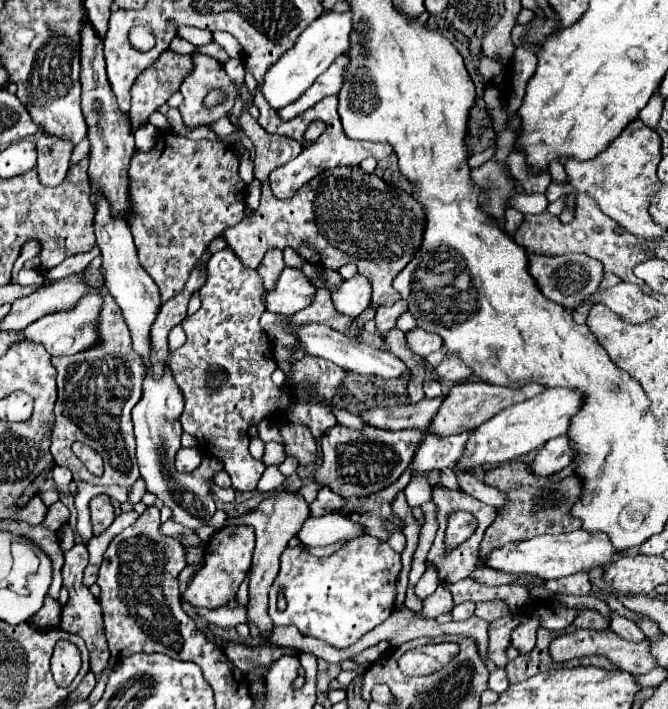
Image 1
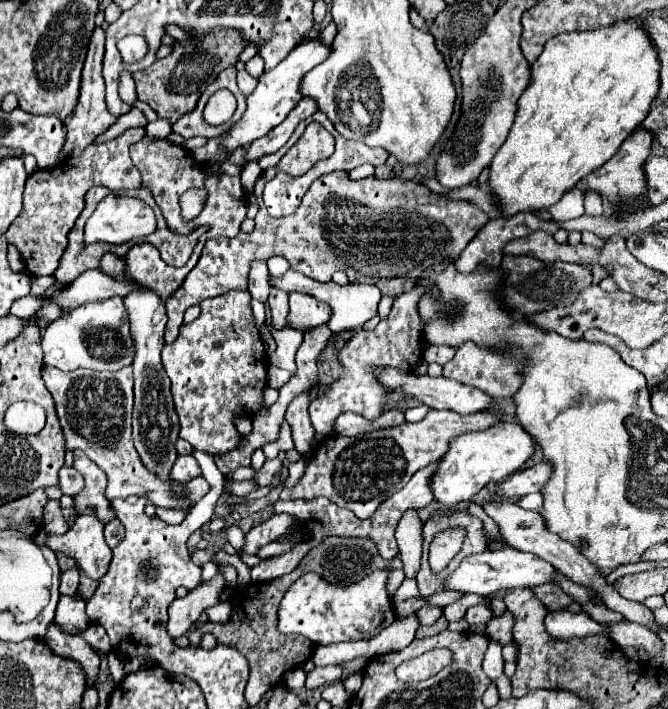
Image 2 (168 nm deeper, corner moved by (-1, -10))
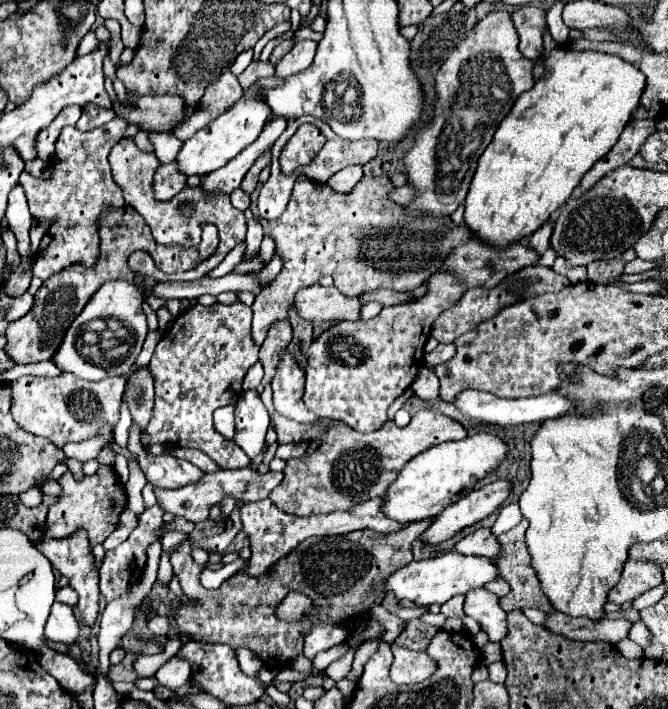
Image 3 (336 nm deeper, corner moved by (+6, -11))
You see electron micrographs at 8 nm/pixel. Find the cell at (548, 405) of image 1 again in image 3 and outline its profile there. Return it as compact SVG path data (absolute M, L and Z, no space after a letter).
M474 432L456 442L442 442L412 458L400 472L396 484L386 492L384 514L398 522L416 522L438 516L444 508L474 490L476 482L494 474L508 458L508 444L488 432Z

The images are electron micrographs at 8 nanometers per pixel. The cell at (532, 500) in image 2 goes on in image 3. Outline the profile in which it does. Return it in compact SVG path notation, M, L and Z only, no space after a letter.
M510 502L510 504L506 504L506 506L500 510L498 520L496 520L494 526L492 526L492 532L494 532L494 534L502 534L502 532L514 528L520 520L522 520L522 512L520 512L518 502Z

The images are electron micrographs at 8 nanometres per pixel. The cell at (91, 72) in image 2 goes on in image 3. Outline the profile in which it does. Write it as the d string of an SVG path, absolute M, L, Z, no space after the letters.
M86 104L86 106L82 106L82 116L80 116L80 120L76 122L76 128L78 128L80 132L90 132L90 130L94 130L94 128L98 128L98 126L104 126L104 124L110 122L114 116L116 116L114 110L102 110L102 108L96 104Z

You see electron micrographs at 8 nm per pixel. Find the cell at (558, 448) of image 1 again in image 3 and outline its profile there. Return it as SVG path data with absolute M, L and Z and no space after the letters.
M496 480L478 490L472 490L468 496L450 504L440 516L434 518L432 526L422 534L424 542L438 544L464 530L466 526L476 524L478 520L490 516L500 504L512 494L510 480Z

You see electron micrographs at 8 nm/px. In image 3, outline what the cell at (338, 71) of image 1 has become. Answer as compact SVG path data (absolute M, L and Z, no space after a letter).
M276 116L272 122L266 124L264 132L260 134L260 138L254 144L244 148L244 152L234 156L228 164L218 168L216 172L206 174L202 178L202 188L208 188L212 192L230 194L234 188L240 186L242 178L246 176L250 166L256 162L256 158L262 156L266 150L270 150L274 146L276 138L286 130L286 126L288 126L288 120L282 118L282 116Z

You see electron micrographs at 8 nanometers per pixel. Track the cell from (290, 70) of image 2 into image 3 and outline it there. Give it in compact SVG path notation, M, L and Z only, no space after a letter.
M276 74L270 78L256 80L230 110L226 110L220 118L216 118L212 124L208 124L200 132L196 132L190 140L186 140L180 154L178 154L180 172L184 172L186 176L190 176L190 174L202 174L204 176L204 174L224 166L238 152L242 152L246 146L250 146L260 136L260 132L264 130L264 124L272 116L272 108L268 106L268 102L264 100L264 96L260 92L268 90L268 88L282 86L282 84L284 84L284 78L280 78Z

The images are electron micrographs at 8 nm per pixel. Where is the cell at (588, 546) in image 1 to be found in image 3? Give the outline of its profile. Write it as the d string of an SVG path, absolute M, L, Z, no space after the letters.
M450 550L434 560L420 560L420 562L410 562L408 566L396 570L388 580L386 580L386 592L394 592L394 596L398 600L408 598L414 600L420 606L426 604L444 604L446 600L450 600L452 596L458 594L468 594L474 588L482 588L484 584L496 580L498 574L498 566L494 564L492 558L486 556L464 556L458 554L456 550Z

